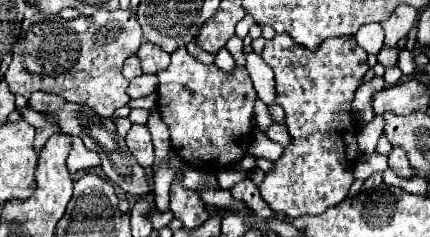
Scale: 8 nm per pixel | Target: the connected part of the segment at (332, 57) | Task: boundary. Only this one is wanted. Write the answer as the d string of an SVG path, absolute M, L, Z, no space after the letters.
M277 33L265 43L261 53L275 71L277 103L287 117L287 131L293 137L291 149L285 149L275 169L265 175L259 191L273 211L285 211L289 217L323 215L329 207L341 203L353 179L353 165L359 159L351 119L351 101L367 73L367 53L359 49L353 37L325 39L317 51L303 49L289 33Z

